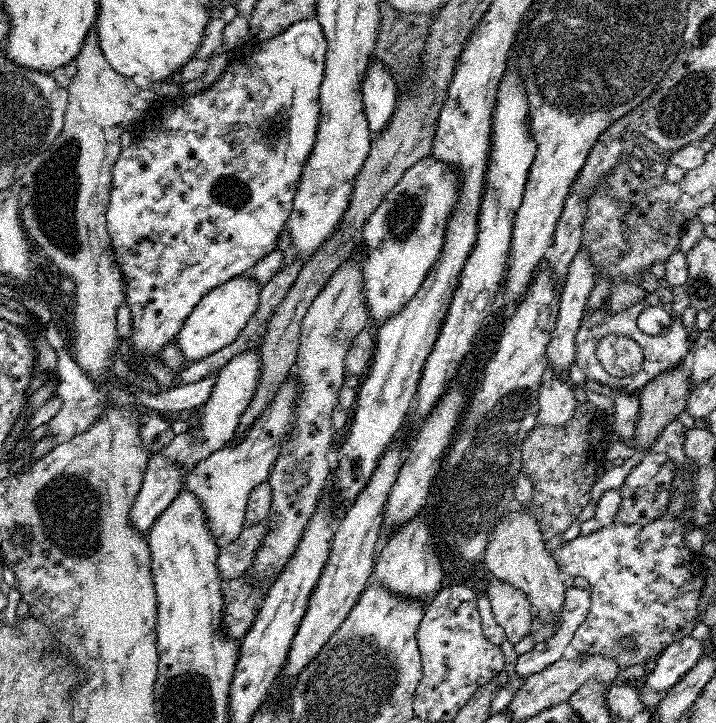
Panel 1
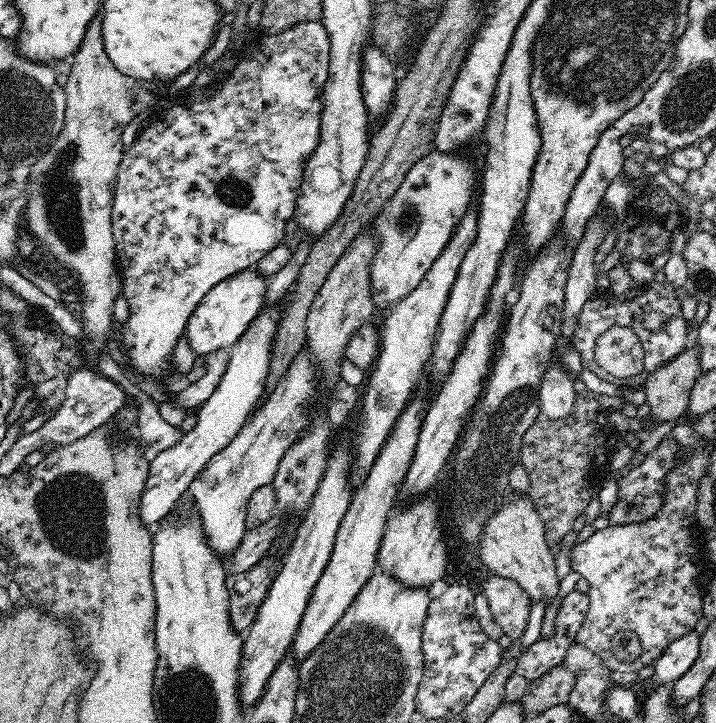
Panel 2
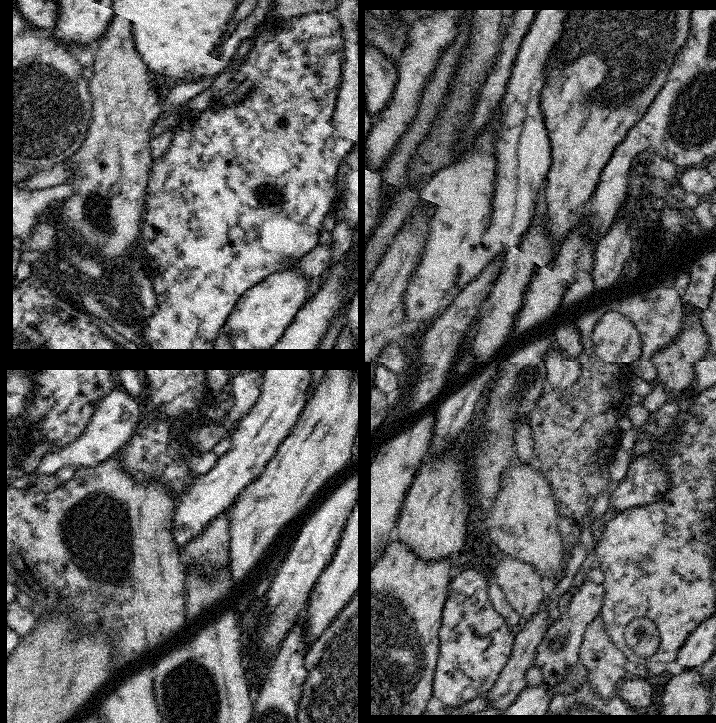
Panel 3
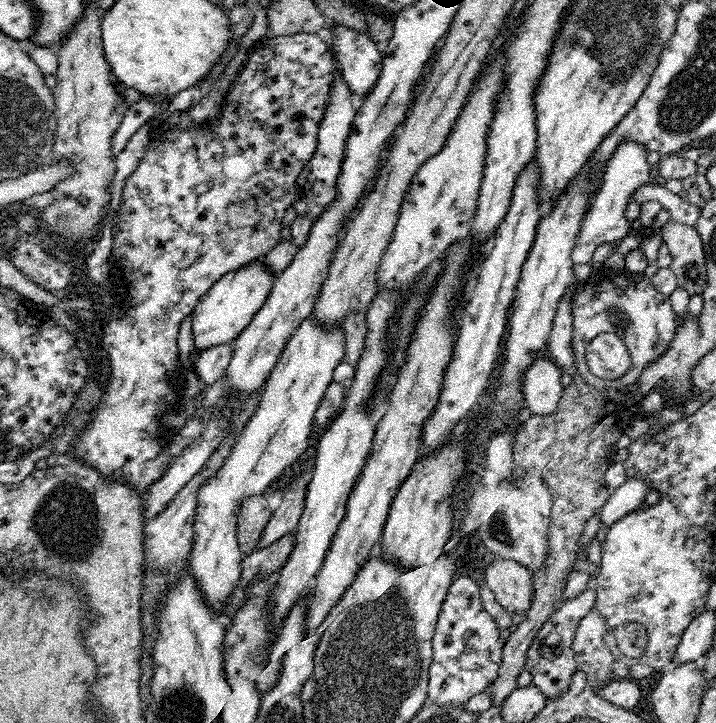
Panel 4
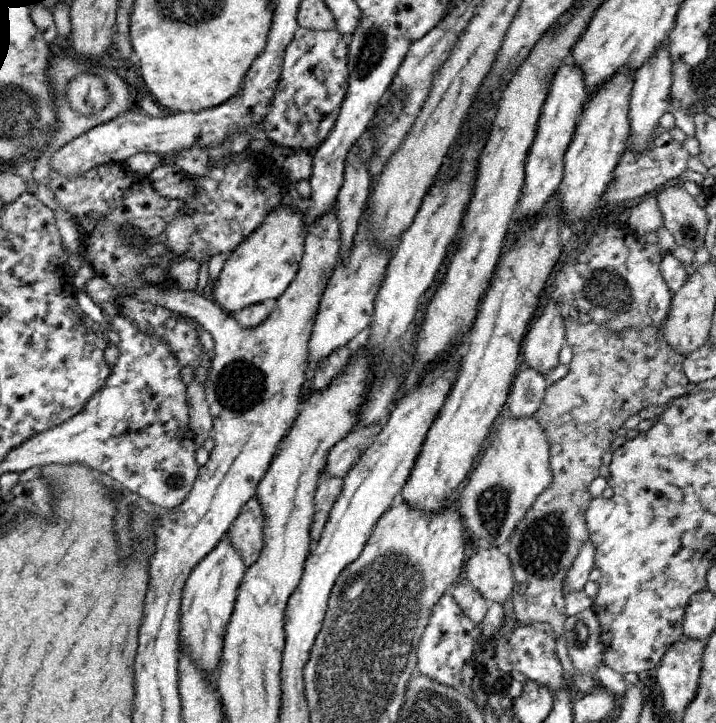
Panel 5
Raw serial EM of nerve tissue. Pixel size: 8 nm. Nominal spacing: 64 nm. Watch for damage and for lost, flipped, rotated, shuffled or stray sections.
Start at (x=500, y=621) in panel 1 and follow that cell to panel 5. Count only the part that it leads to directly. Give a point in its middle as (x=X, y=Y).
(x=488, y=571)

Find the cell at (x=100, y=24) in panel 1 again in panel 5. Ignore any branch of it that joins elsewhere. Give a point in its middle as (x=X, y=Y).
(x=193, y=33)

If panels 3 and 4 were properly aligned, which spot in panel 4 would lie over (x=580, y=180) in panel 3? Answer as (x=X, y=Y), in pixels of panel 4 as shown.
(x=564, y=169)

